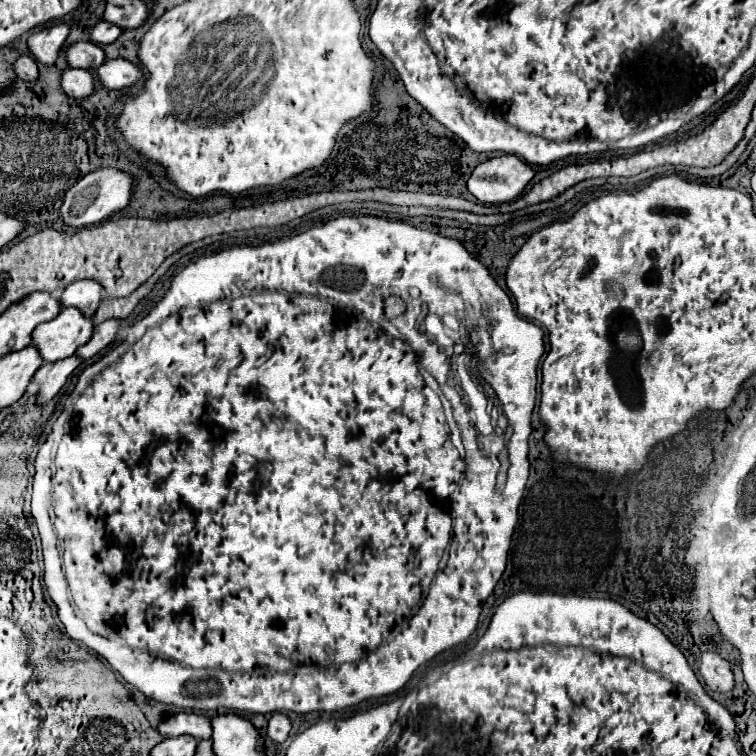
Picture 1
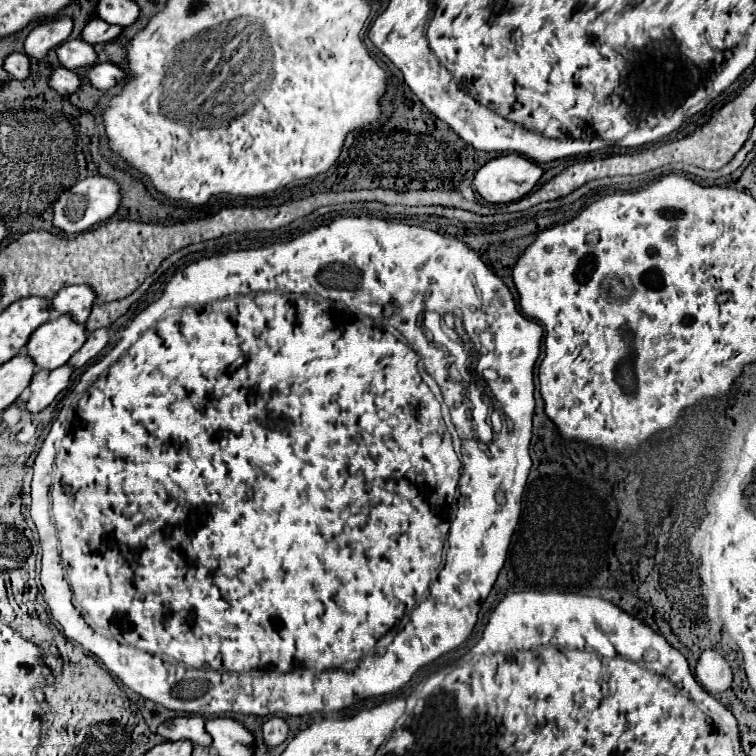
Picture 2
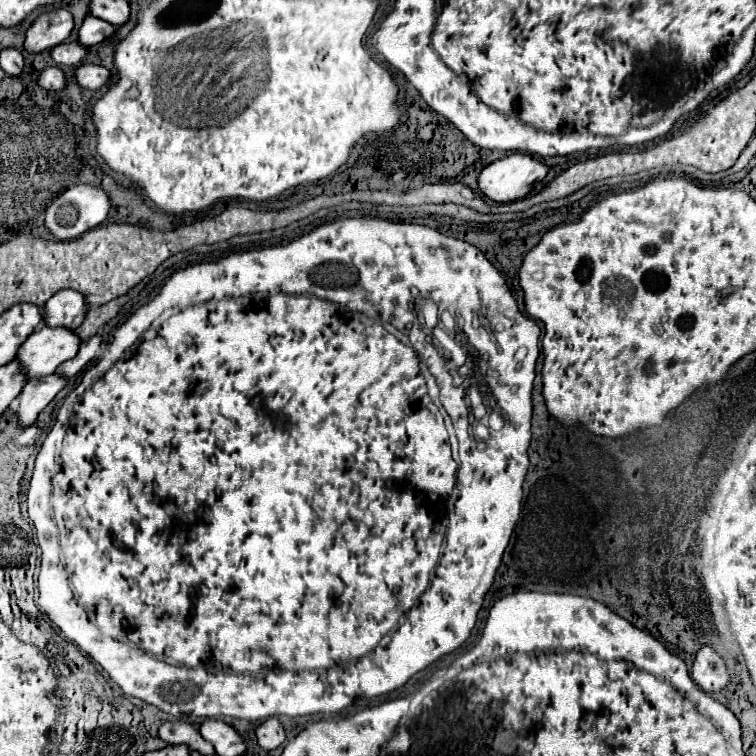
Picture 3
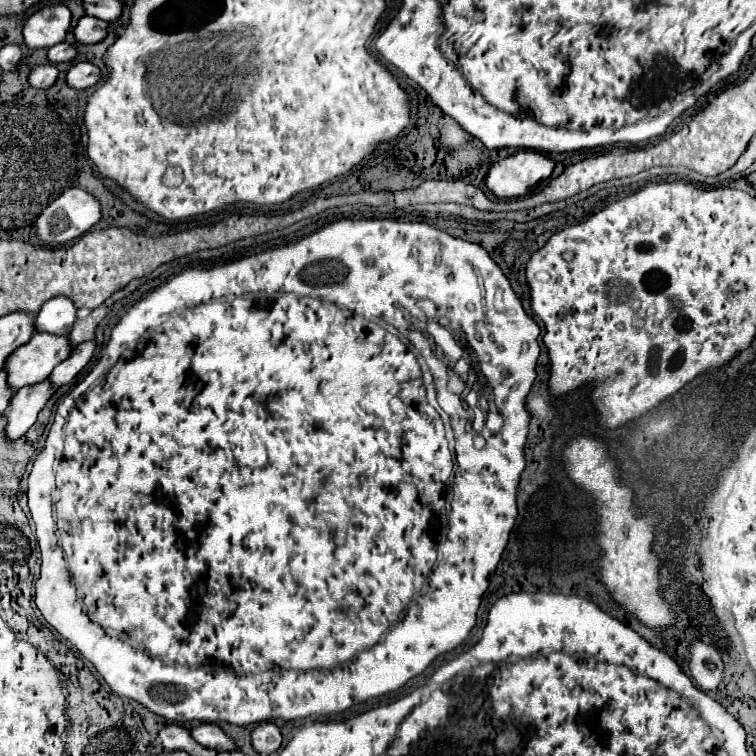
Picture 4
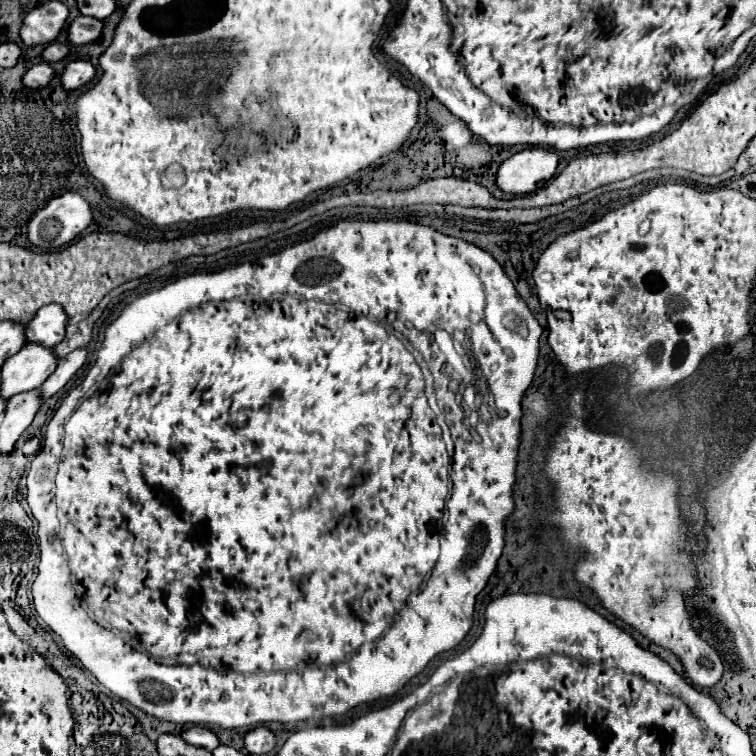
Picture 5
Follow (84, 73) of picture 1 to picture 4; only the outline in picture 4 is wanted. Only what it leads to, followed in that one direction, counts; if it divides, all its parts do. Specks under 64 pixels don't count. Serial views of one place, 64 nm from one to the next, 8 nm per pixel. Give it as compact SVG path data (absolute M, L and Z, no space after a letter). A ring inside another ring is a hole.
M46 64L46 66L36 66L32 72L30 72L30 78L28 82L34 86L34 88L52 88L58 80L58 68L54 64Z

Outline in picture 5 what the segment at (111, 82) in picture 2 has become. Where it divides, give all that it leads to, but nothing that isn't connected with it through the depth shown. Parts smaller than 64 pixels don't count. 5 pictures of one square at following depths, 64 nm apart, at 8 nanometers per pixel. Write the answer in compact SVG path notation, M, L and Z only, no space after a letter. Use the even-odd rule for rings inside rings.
M76 60L70 62L62 74L62 86L66 90L78 90L82 86L86 86L88 82L92 82L92 78L96 76L96 68L86 62L86 60Z

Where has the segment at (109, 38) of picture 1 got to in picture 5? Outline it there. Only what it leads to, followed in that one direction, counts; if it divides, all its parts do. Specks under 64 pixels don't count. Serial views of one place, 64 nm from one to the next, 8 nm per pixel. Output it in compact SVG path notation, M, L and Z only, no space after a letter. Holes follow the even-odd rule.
M78 16L68 28L68 40L72 44L90 44L102 36L104 22L88 16Z

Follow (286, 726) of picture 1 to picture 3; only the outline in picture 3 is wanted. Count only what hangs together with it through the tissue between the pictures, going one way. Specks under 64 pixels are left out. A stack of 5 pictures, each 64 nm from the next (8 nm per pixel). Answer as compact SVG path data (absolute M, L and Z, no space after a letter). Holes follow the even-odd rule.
M278 718L264 720L256 728L256 736L258 736L258 744L264 750L274 750L274 748L278 748L286 740L286 732L284 732L284 728L282 728L282 724L280 724Z

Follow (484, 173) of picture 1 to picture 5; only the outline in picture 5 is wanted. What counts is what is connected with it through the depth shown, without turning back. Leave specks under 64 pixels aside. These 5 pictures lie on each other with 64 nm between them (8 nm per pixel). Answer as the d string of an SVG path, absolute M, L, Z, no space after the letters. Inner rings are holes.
M526 148L504 160L496 172L496 186L506 194L530 194L548 182L558 166L558 156L544 148Z

